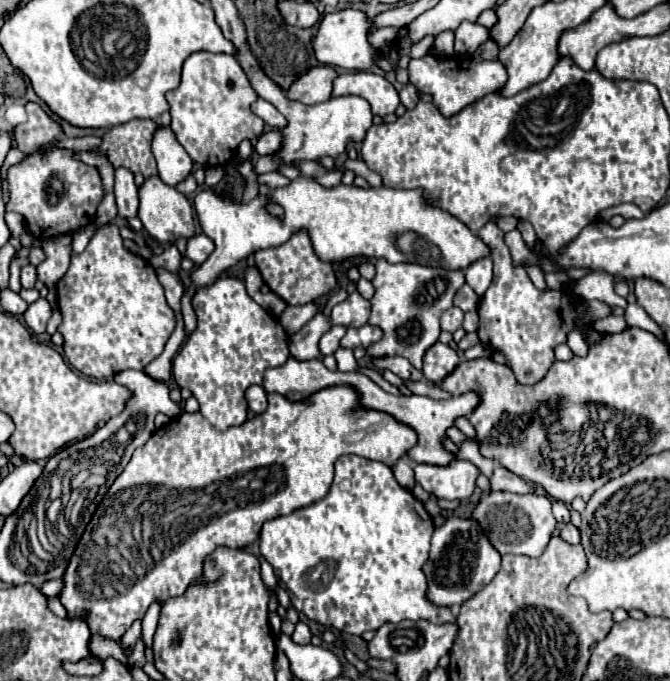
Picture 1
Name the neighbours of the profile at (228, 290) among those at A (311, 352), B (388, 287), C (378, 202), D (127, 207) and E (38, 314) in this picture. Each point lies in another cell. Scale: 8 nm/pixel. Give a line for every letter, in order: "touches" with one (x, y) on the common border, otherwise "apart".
A: touches (288, 346)
B: apart
C: touches (191, 302)
D: apart
E: apart

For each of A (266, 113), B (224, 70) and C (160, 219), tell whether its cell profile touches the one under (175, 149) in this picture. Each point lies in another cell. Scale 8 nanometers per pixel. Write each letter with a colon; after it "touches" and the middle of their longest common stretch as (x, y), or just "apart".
A: apart
B: touches (180, 144)
C: touches (164, 182)

